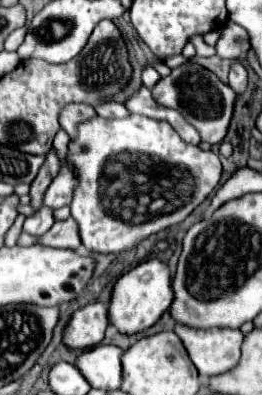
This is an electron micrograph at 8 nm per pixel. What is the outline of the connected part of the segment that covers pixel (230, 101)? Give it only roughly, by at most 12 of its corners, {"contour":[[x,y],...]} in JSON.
{"contour":[[196,61],[152,87],[202,141],[228,131],[236,93]]}

